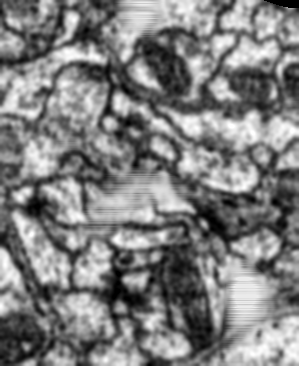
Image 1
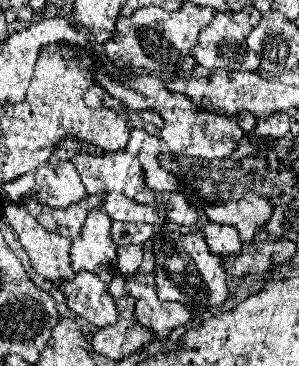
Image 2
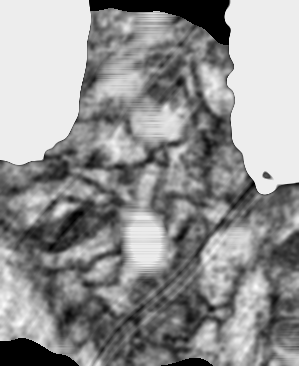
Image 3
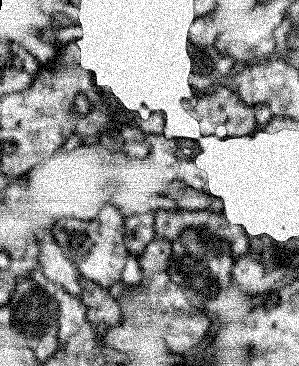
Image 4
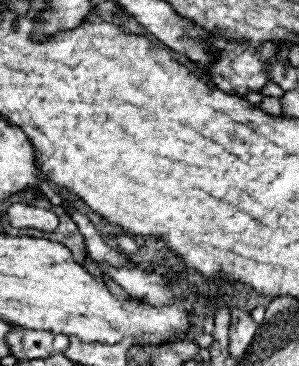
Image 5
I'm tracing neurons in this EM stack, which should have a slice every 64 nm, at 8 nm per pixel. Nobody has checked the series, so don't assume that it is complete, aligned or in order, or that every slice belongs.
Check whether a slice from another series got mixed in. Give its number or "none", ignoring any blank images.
5

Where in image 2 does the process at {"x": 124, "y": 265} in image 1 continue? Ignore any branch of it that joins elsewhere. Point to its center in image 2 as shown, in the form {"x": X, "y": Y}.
{"x": 124, "y": 234}

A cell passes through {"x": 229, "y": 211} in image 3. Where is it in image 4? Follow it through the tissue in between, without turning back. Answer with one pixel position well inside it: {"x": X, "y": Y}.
{"x": 153, "y": 124}

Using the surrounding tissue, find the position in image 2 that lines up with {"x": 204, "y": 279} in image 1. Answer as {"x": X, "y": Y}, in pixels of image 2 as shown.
{"x": 193, "y": 250}

